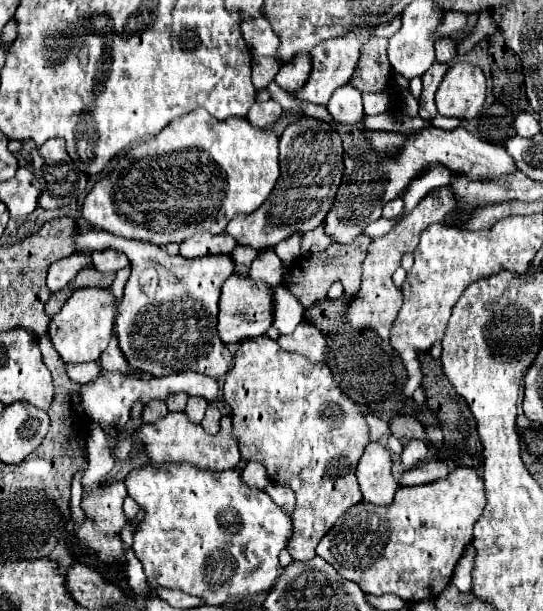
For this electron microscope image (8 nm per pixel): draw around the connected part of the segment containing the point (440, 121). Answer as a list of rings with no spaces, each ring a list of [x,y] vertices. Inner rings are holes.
[[[437,115],[437,117],[431,119],[431,125],[433,125],[433,127],[439,127],[439,129],[455,129],[455,127],[463,125],[463,119],[457,119],[457,117],[441,117],[441,115]]]

